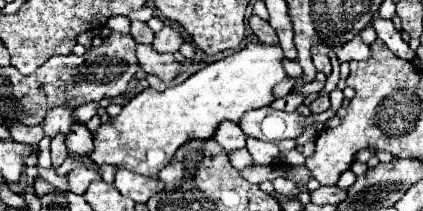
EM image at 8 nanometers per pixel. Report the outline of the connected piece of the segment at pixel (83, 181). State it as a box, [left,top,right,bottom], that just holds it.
[67,167,99,195]

